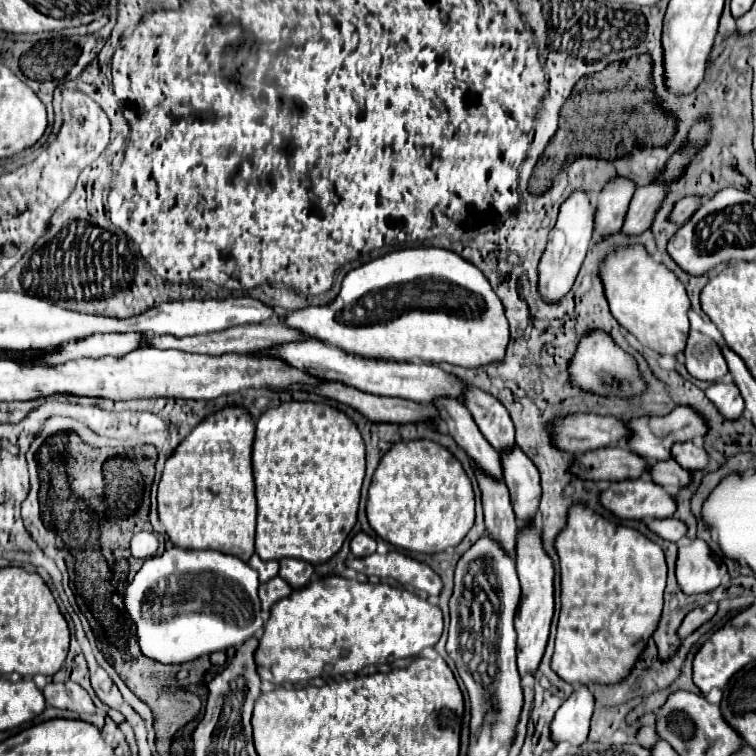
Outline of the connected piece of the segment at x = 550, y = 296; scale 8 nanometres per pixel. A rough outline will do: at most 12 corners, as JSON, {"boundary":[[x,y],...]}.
{"boundary":[[563,203],[541,257],[537,291],[557,303],[591,245],[595,205]]}

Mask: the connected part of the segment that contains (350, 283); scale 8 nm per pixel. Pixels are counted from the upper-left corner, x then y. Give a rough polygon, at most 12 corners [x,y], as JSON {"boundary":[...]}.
{"boundary":[[399,249],[279,323],[371,359],[499,361],[487,277]]}

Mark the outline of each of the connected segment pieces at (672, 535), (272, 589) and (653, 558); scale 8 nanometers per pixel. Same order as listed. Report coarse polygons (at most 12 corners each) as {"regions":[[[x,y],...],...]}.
{"regions":[[[651,519],[649,531],[679,541],[687,527],[679,519]],[[281,577],[263,583],[259,595],[265,617],[273,603],[291,595]],[[573,505],[553,671],[617,685],[663,611],[665,555]]]}

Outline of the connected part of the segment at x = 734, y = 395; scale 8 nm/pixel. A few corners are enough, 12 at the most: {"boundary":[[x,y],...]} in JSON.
{"boundary":[[713,383],[705,395],[717,411],[735,421],[743,415],[739,389]]}

